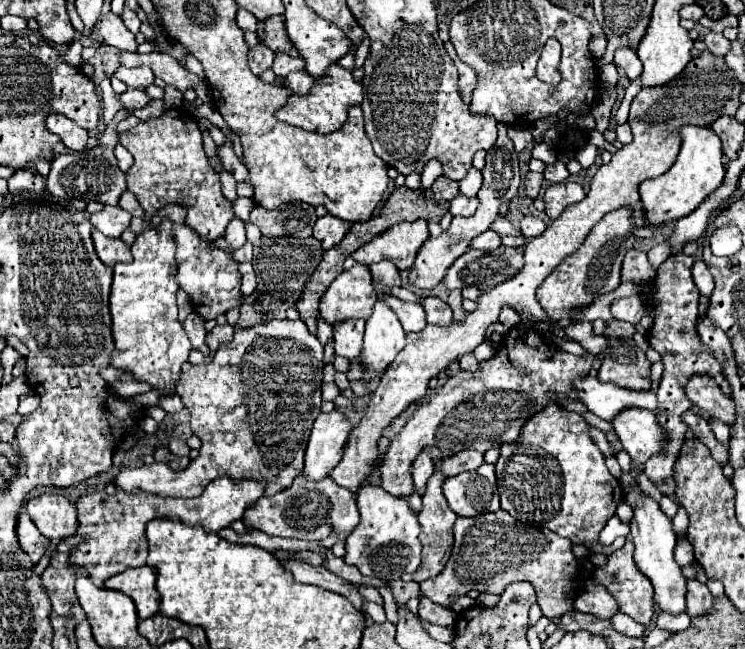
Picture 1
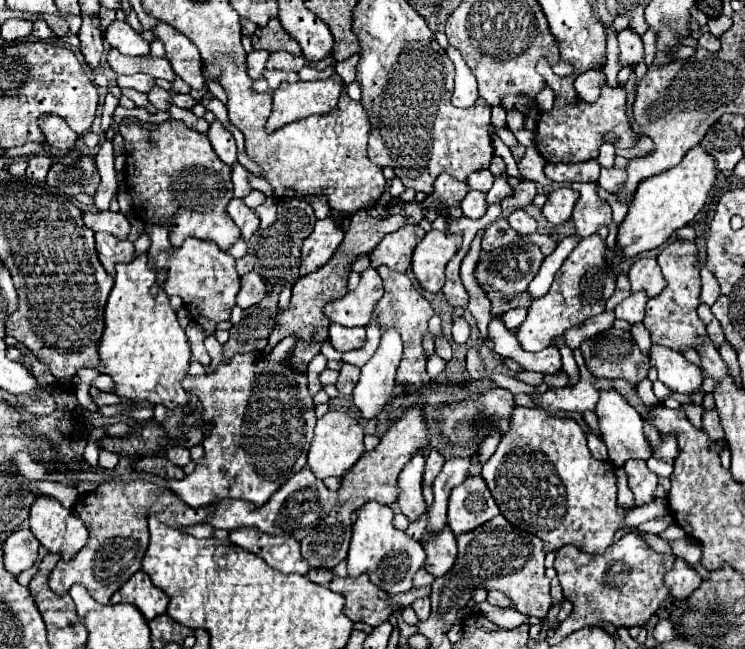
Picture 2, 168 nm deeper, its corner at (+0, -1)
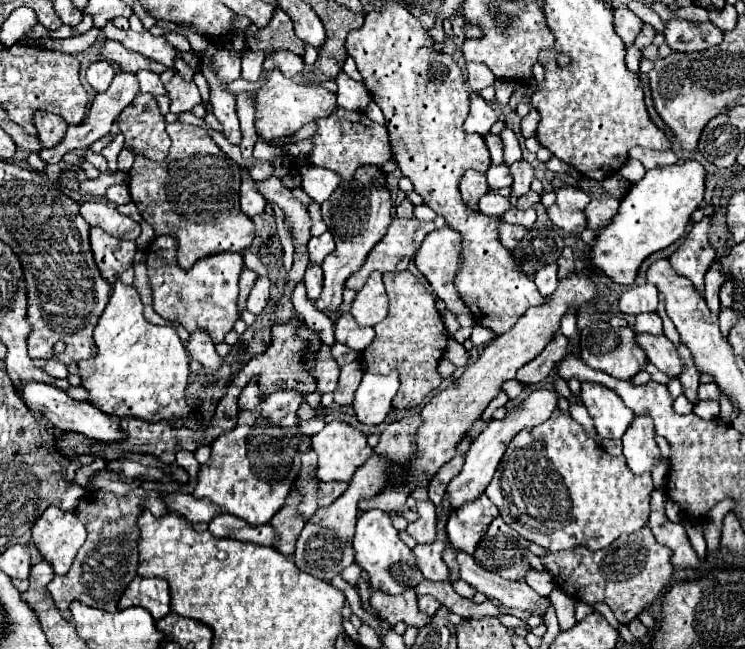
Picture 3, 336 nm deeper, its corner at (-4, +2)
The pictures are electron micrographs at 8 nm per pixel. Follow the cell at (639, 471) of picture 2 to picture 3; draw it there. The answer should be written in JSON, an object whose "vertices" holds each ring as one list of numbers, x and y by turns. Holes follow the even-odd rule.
{"vertices":[[637,416,623,436,623,456,633,474,653,472,659,464,661,450,655,444,655,430,651,418]]}

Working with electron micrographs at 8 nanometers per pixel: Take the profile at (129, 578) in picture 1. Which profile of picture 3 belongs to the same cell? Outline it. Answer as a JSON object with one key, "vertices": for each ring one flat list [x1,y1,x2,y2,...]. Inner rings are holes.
{"vertices":[[135,576,119,600,119,608,141,606,151,612,155,620,163,618,171,610,171,590,161,578]]}

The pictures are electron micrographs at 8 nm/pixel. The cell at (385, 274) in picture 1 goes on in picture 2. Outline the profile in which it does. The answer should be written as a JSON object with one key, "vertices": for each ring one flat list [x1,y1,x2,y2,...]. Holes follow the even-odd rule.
{"vertices":[[379,267,377,269,381,279,383,279,383,287,385,287,385,295,383,299,377,303,375,307,375,323,381,327,381,331,393,327,399,331,401,339,403,339,403,359,401,365,397,369,397,383,401,387,405,387,405,393,417,393,419,387,427,385,431,381,431,377,425,371,425,351,423,351,423,337,427,333,427,323,433,317,433,307,431,303,415,289,415,285,411,283,411,279,405,273,393,271,389,267]]}

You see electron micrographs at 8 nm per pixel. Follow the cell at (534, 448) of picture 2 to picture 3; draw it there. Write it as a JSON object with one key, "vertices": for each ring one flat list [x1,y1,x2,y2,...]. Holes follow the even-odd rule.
{"vertices":[[555,410,549,420,533,426,533,430,517,432,485,494,497,504,505,522,523,538,543,546,547,552,559,552,575,546,601,550,621,534,643,528,649,518,649,500,653,490,655,486,651,482,651,474,631,474,623,456,611,456,605,452,599,442,585,434,581,424,577,424,569,414]]}

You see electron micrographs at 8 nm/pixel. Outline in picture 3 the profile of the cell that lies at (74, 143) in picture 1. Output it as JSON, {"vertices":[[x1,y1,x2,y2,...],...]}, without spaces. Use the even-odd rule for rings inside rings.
{"vertices":[[35,112,35,118,33,118,37,130,39,130,39,142,49,148,49,146,55,146,63,140,65,136,65,130,69,124,65,124,65,120,61,116,55,116,51,112]]}

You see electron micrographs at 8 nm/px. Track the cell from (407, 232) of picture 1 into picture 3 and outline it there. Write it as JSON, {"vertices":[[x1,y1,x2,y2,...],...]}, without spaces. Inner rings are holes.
{"vertices":[[393,218,387,234,369,252,363,266,351,274,345,282,347,288,361,290,369,278,369,272,401,272,407,270,413,254,419,250,425,234,433,230,433,222,419,222,417,218]]}

